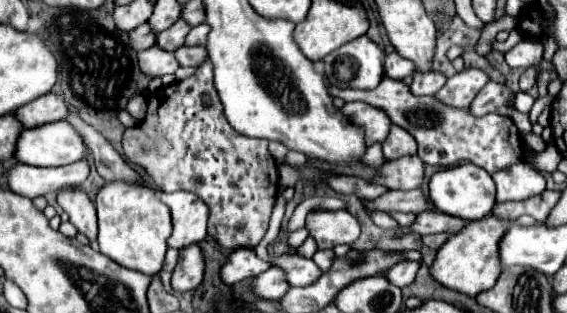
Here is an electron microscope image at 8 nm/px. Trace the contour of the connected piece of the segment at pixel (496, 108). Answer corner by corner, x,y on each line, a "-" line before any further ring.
488,81
484,85
484,89
476,95
476,99
470,105
470,111
474,115
486,115
486,113
500,113
510,117
518,131
522,135
528,135
532,131
532,123
528,113
520,113
516,107
512,107
508,101
514,95
514,91
506,85
506,83
498,83
498,81

